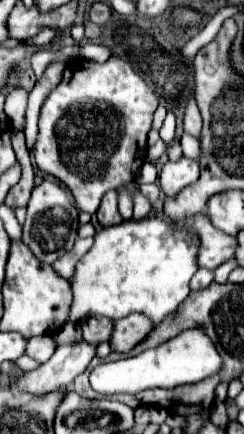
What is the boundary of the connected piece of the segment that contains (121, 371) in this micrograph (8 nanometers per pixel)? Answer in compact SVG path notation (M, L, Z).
M189 329L179 333L177 337L169 339L167 343L147 349L135 357L125 357L121 361L99 363L91 371L91 387L101 395L115 395L115 393L139 393L145 389L173 389L185 383L197 383L220 372L222 358L215 344L209 339L202 329Z

